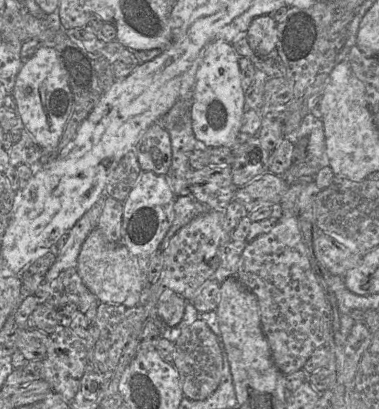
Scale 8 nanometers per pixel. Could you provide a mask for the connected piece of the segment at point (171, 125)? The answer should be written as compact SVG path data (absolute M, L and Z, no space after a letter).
M192 90L179 95L174 105L157 121L169 133L172 162L166 174L176 196L189 195L187 172L189 157L194 150L207 150L207 146L194 135L191 121Z

